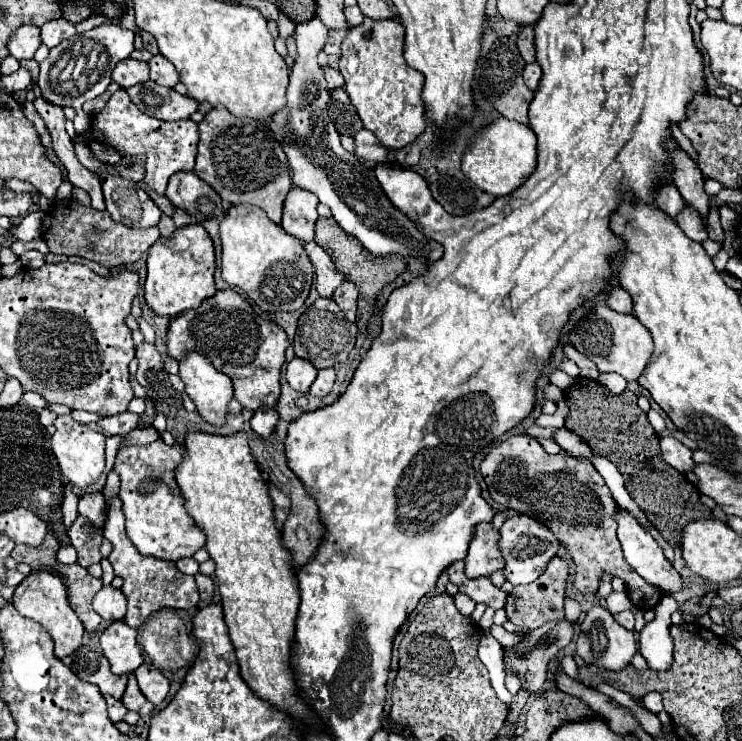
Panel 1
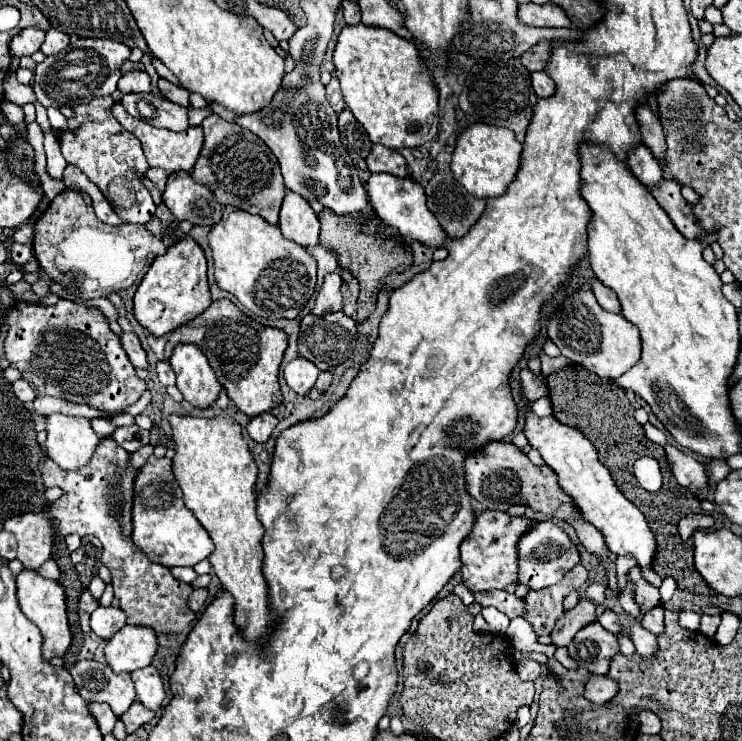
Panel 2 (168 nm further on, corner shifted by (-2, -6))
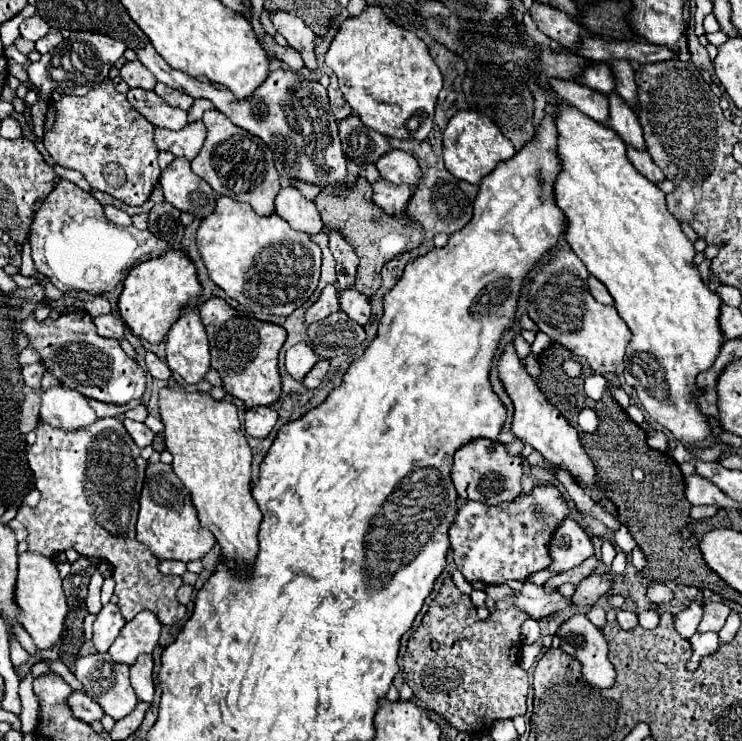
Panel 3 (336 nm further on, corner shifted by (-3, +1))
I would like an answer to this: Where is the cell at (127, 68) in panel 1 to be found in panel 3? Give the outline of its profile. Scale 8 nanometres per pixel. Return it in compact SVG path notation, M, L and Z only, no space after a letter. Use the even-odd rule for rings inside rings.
M133 60L133 62L127 62L123 68L121 68L121 78L127 82L129 88L143 88L143 90L153 90L157 80L155 76L139 62L139 60Z

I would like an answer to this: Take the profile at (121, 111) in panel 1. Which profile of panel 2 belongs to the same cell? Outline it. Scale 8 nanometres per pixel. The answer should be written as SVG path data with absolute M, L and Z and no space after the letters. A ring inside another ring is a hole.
M114 103L112 105L112 115L114 119L126 129L130 131L136 139L140 139L142 143L142 149L144 149L144 155L146 155L146 161L150 167L160 167L164 169L166 173L174 173L174 171L192 171L198 155L200 155L200 149L202 149L202 127L188 127L186 131L168 131L168 129L158 129L158 127L152 127L148 123L144 123L142 119L136 119L132 117L124 107L122 103Z

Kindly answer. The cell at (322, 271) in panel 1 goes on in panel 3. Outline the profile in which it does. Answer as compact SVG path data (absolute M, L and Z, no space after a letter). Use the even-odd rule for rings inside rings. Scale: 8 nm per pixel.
M327 286L319 300L307 310L305 314L305 322L307 324L313 324L313 322L319 322L323 318L327 318L329 314L337 312L339 310L339 296L337 296L337 286Z

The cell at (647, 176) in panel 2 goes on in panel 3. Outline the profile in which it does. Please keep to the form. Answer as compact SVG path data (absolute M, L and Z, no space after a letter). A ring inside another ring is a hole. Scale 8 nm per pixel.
M613 92L609 96L609 126L631 146L645 150L643 144L643 132L639 128L639 120L637 114L633 112L633 108L629 108L629 104L617 94Z

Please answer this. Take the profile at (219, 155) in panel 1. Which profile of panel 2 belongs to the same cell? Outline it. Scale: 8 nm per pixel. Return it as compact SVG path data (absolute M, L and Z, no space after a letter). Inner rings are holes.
M216 113L202 121L202 129L204 147L192 169L192 177L196 179L196 183L206 185L214 193L218 203L234 205L242 211L264 217L270 225L278 225L278 213L286 195L286 185L280 173L278 159L268 149L268 145L244 127L226 121Z

